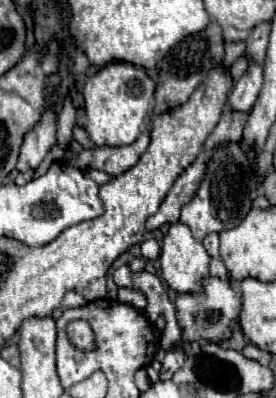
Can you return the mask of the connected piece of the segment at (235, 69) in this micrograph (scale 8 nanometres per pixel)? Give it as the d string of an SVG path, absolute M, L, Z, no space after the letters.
M243 56L243 58L239 58L239 60L237 60L237 62L235 62L235 64L229 68L229 76L231 76L233 84L235 84L235 82L237 82L237 78L241 78L241 74L243 74L243 72L249 68L249 64L251 64L251 62L249 62L249 60Z

